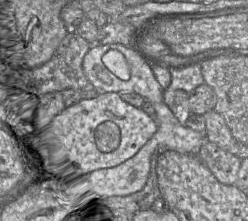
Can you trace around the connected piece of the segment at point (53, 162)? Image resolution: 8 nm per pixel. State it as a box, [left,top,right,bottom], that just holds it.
[38,92,157,177]

